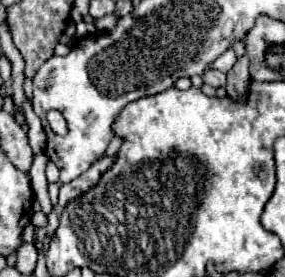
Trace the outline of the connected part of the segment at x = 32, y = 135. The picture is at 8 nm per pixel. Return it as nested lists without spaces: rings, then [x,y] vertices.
[[[25,102],[25,122],[29,124],[27,138],[29,138],[29,144],[31,144],[33,152],[35,154],[43,154],[43,150],[45,150],[45,130],[41,126],[41,120],[31,110],[31,104],[29,102]]]

